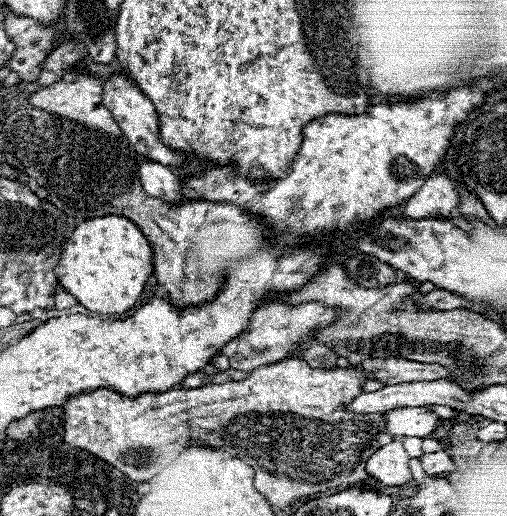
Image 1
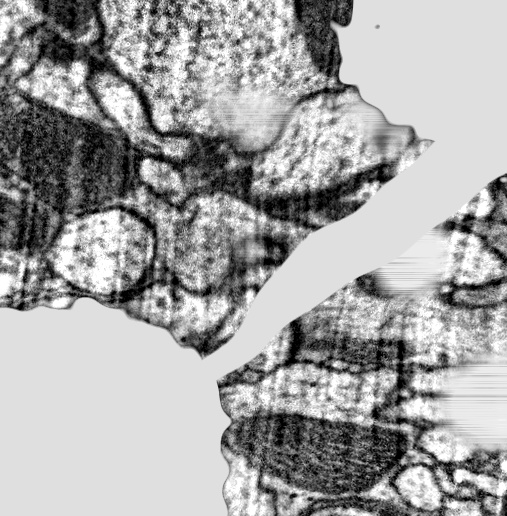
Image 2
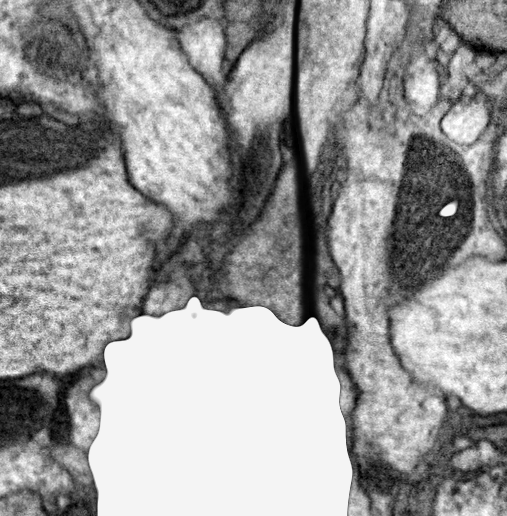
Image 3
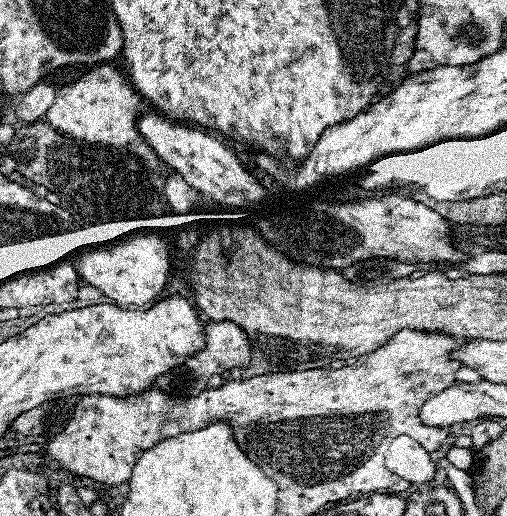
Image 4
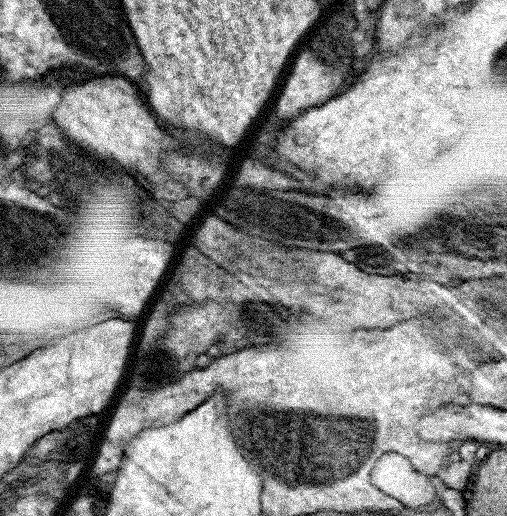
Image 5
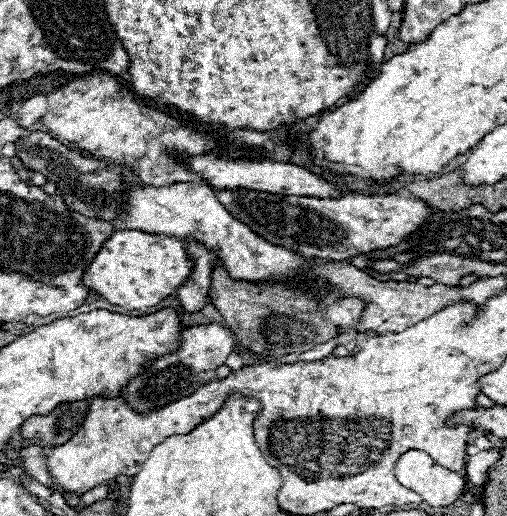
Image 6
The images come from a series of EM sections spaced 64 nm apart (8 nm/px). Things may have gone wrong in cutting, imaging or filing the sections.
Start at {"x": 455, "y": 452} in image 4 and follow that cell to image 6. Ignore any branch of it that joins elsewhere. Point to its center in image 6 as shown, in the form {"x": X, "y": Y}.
{"x": 478, "y": 467}

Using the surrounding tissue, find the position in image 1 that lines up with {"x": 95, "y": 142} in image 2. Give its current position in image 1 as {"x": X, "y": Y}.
{"x": 110, "y": 152}

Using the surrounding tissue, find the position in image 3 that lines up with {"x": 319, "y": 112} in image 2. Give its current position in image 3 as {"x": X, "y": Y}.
{"x": 150, "y": 162}

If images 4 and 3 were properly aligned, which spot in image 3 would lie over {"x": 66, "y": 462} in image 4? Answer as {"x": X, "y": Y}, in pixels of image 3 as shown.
{"x": 427, "y": 461}

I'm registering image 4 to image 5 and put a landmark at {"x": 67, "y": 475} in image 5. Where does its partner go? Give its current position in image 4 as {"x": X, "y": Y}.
{"x": 48, "y": 451}

